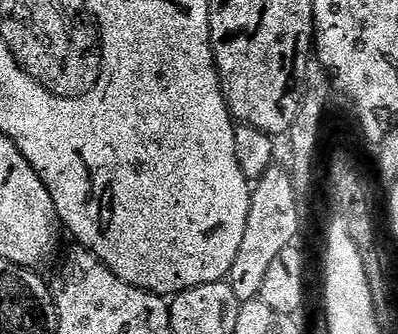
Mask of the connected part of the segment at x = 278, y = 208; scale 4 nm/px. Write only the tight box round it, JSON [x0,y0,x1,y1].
[228,166,300,303]

